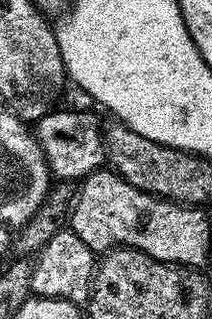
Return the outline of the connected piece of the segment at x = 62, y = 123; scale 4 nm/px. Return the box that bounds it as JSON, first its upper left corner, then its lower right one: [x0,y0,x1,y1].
[35,109,105,183]

